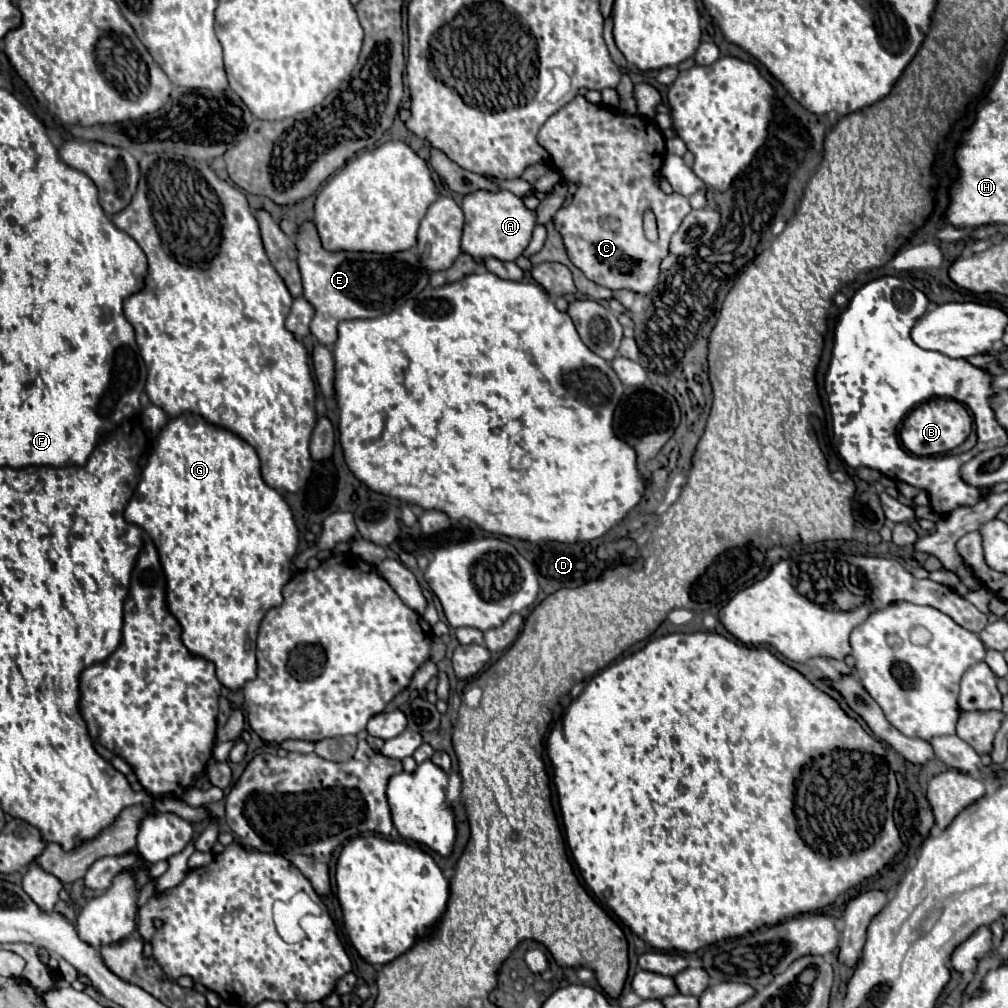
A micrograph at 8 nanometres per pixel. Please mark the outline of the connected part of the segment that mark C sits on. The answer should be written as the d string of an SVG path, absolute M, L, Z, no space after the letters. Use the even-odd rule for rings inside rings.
M578 95L542 125L538 143L548 151L550 163L562 175L562 181L568 185L576 183L576 193L572 195L570 205L566 209L558 209L554 215L556 231L564 241L570 261L598 285L612 291L626 289L642 297L648 295L660 279L660 263L668 255L670 237L678 231L686 213L690 213L690 203L684 195L666 195L656 181L666 155L666 139L662 131L654 125L654 121L642 115L626 115L606 105L588 103L582 95ZM648 209L652 209L658 219L660 239L656 243L646 241L642 229L644 211Z

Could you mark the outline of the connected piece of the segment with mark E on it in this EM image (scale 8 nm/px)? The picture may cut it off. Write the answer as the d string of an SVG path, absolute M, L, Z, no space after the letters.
M312 223L296 235L296 247L300 251L298 265L304 283L304 297L316 309L310 323L310 333L322 345L334 345L338 339L338 323L344 319L370 319L382 313L392 313L398 305L404 305L410 297L416 297L428 285L428 271L418 263L416 249L400 251L394 255L378 253L328 253L322 249L318 233Z

